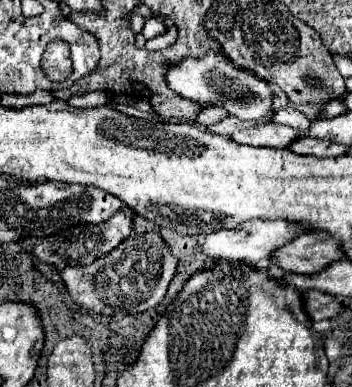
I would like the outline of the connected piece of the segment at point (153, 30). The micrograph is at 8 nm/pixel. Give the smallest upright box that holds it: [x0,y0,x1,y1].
[143,18,167,38]

